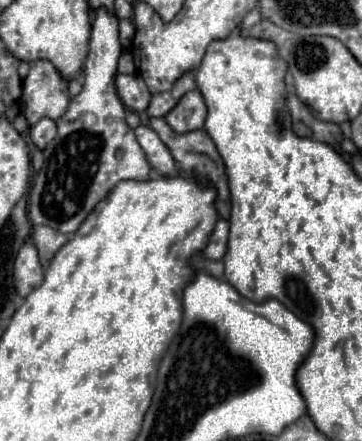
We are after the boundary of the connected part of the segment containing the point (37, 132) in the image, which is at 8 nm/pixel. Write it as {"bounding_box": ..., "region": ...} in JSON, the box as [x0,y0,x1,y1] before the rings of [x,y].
{"bounding_box":[31,119,57,151],"region":[[[41,119],[37,125],[31,127],[31,141],[41,151],[53,141],[55,135],[57,135],[57,127],[55,127],[55,123],[51,119]]]}

